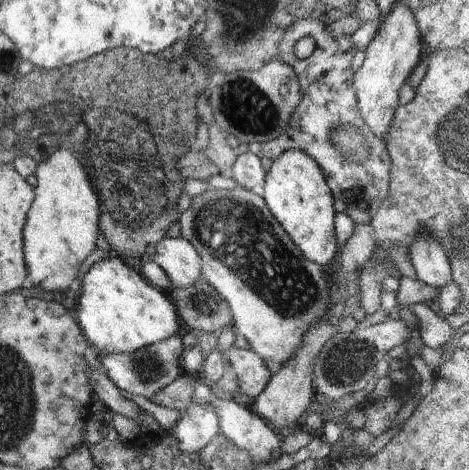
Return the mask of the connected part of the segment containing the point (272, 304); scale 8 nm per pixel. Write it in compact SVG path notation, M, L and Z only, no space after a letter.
M235 187L232 189L218 189L218 190L206 190L200 196L194 196L191 198L190 208L180 213L180 232L192 246L196 247L196 252L200 253L202 259L202 278L208 281L219 293L224 300L228 303L232 315L232 325L236 328L237 334L244 336L244 338L252 346L252 350L261 357L266 363L268 368L273 365L272 371L277 370L283 363L288 362L296 354L296 351L302 346L302 340L304 340L304 334L308 330L315 326L318 322L327 320L330 315L330 280L324 272L322 267L315 262L309 261L302 251L292 242L288 233L280 226L276 217L268 210L266 202L259 195L256 195L251 190L242 187Z

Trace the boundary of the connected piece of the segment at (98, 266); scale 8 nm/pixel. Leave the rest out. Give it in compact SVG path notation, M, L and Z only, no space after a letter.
M118 257L94 263L81 282L78 304L73 313L90 344L102 354L130 354L178 333L178 313L168 296Z

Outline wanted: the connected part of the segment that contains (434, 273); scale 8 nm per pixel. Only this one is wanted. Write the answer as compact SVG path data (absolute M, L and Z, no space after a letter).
M420 232L408 249L408 256L418 280L438 290L452 280L450 258L434 237Z

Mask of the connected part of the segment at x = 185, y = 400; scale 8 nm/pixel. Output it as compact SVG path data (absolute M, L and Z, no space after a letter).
M183 372L174 382L156 392L150 398L150 402L165 408L182 411L192 404L192 396L196 392L194 390L194 377Z

